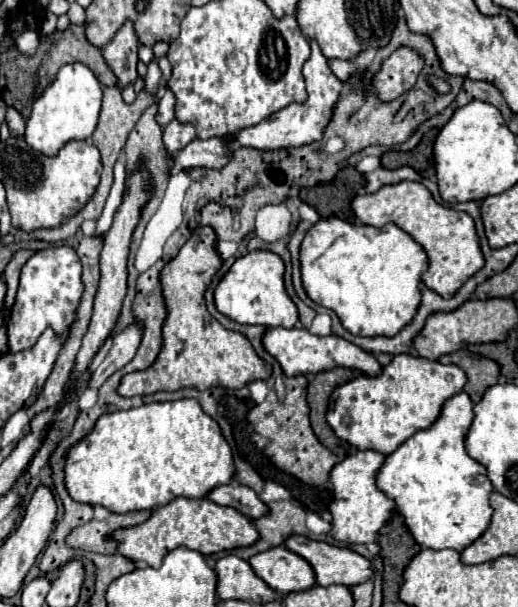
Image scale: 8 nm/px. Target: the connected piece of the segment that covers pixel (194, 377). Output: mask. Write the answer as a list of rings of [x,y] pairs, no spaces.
[[[197,227],[195,233],[189,237],[189,241],[181,247],[179,255],[167,263],[167,267],[163,269],[163,297],[167,301],[167,321],[163,325],[163,339],[165,345],[155,361],[155,365],[151,365],[145,371],[135,371],[123,377],[121,385],[119,385],[119,395],[123,397],[143,397],[143,395],[151,395],[157,391],[177,391],[183,387],[193,387],[193,389],[211,389],[211,387],[227,387],[227,389],[241,389],[251,381],[265,381],[271,377],[271,365],[267,367],[263,359],[259,359],[259,355],[255,353],[253,345],[249,343],[249,339],[237,331],[229,331],[225,329],[217,319],[211,317],[211,313],[205,307],[205,289],[209,287],[213,275],[221,269],[223,259],[217,253],[217,235],[211,227]]]

